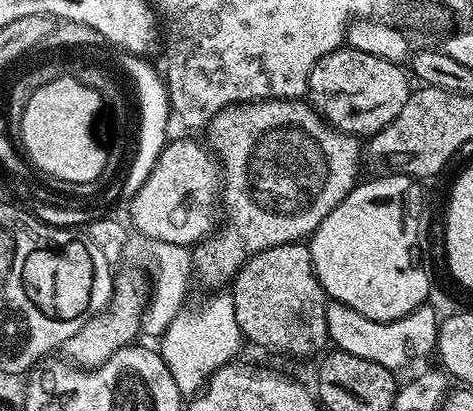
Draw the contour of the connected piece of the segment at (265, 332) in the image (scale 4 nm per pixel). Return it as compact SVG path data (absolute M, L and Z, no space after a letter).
M304 241L279 244L275 248L260 250L250 256L232 279L231 295L234 300L235 320L238 321L242 335L259 346L305 356L317 351L329 339L326 320L329 298L314 271L309 247Z

